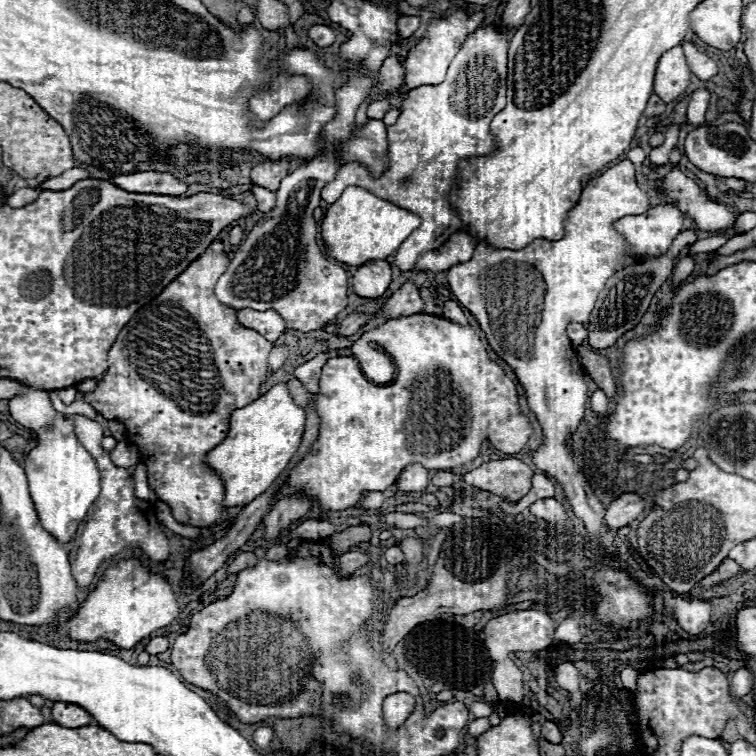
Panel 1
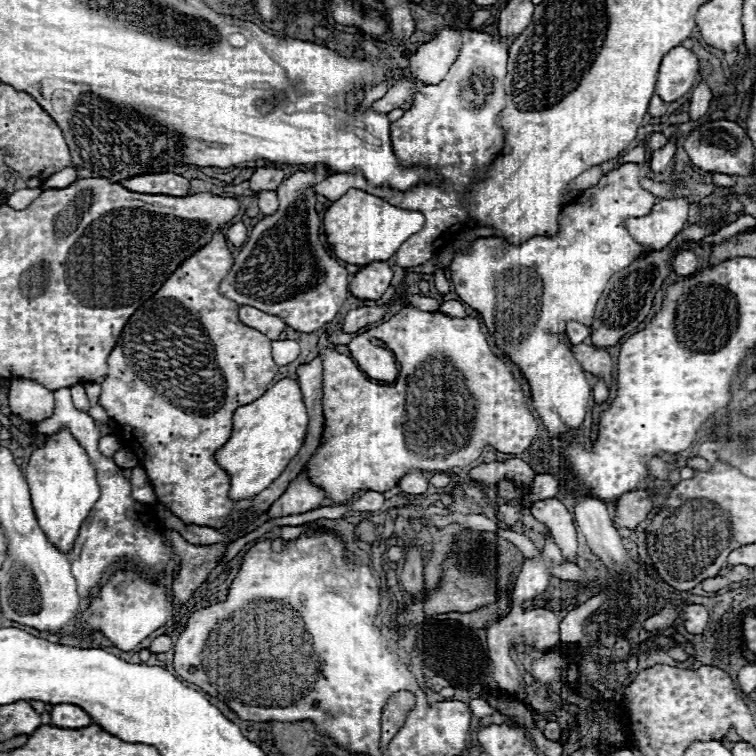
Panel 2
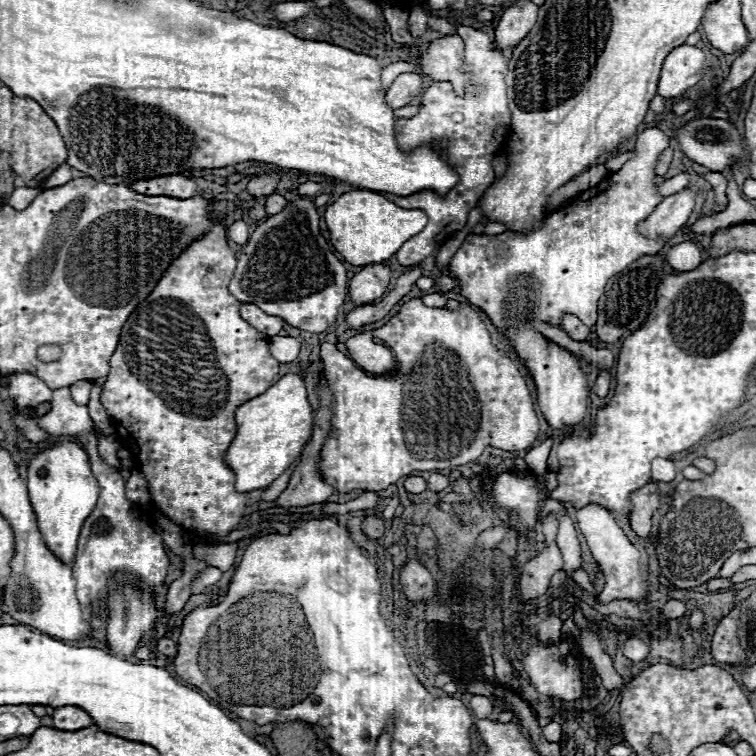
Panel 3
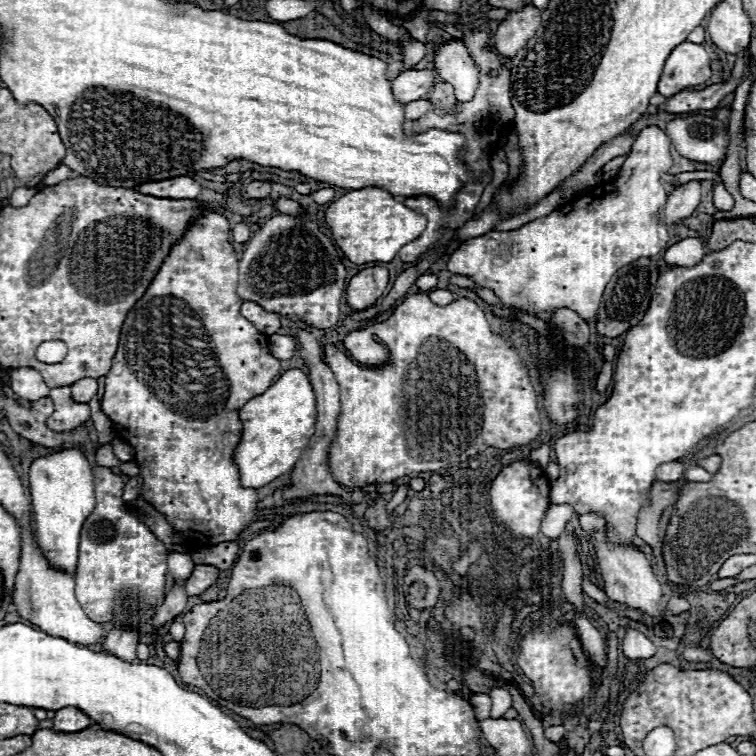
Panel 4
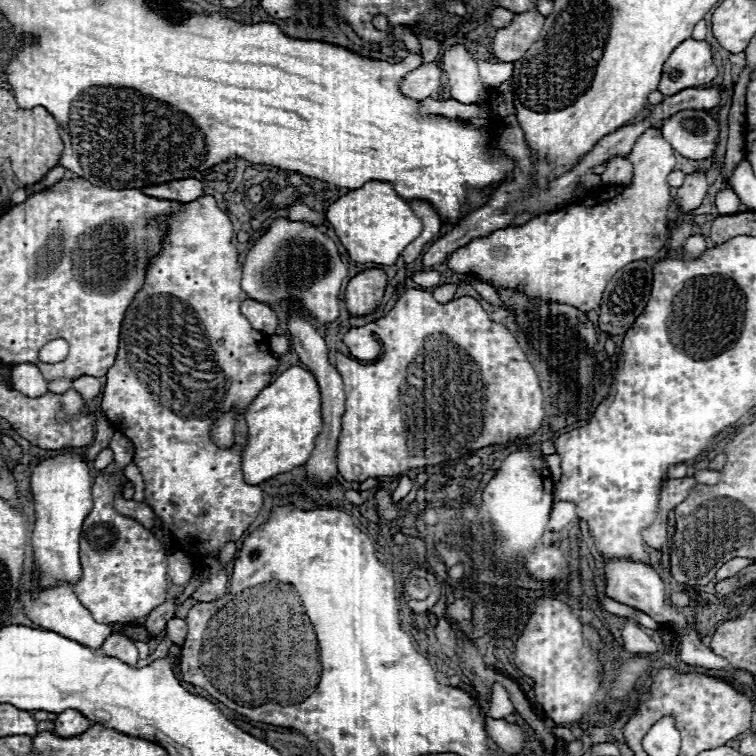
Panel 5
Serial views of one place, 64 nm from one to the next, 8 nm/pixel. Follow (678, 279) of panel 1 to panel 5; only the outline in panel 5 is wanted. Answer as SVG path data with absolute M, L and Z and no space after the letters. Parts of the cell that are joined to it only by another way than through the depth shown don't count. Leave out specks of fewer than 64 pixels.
M694 234L686 242L688 256L700 256L700 252L704 252L706 248L708 248L708 242L706 242L706 238L702 234Z

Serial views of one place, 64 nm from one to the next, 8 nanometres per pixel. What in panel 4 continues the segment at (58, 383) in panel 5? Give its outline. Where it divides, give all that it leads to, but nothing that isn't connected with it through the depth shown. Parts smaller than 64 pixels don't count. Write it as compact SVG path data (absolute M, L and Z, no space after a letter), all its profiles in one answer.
M70 386L50 388L50 398L54 400L56 408L48 418L48 426L56 428L56 432L64 428L76 428L76 424L84 424L86 420L90 420L88 404L76 404L70 400Z

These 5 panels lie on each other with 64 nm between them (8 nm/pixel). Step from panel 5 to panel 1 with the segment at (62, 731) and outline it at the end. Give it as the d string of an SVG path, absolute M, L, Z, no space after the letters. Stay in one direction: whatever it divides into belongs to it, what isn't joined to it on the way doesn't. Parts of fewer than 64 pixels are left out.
M56 702L52 708L52 720L64 728L82 728L94 722L94 718L80 706L68 702Z

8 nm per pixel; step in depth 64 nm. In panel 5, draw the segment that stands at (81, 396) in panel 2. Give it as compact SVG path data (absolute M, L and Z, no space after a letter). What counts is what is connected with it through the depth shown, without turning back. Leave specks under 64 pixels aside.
M80 376L74 380L74 388L80 392L80 396L84 396L84 400L90 400L98 396L100 382L94 376Z

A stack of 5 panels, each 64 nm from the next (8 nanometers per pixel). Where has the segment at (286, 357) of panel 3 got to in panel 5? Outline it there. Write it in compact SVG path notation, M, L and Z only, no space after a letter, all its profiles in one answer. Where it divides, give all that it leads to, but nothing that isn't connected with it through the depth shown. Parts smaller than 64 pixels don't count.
M272 336L268 342L270 351L274 356L282 356L282 354L286 354L288 348L290 348L290 344L288 344L288 340L286 340L284 336Z

